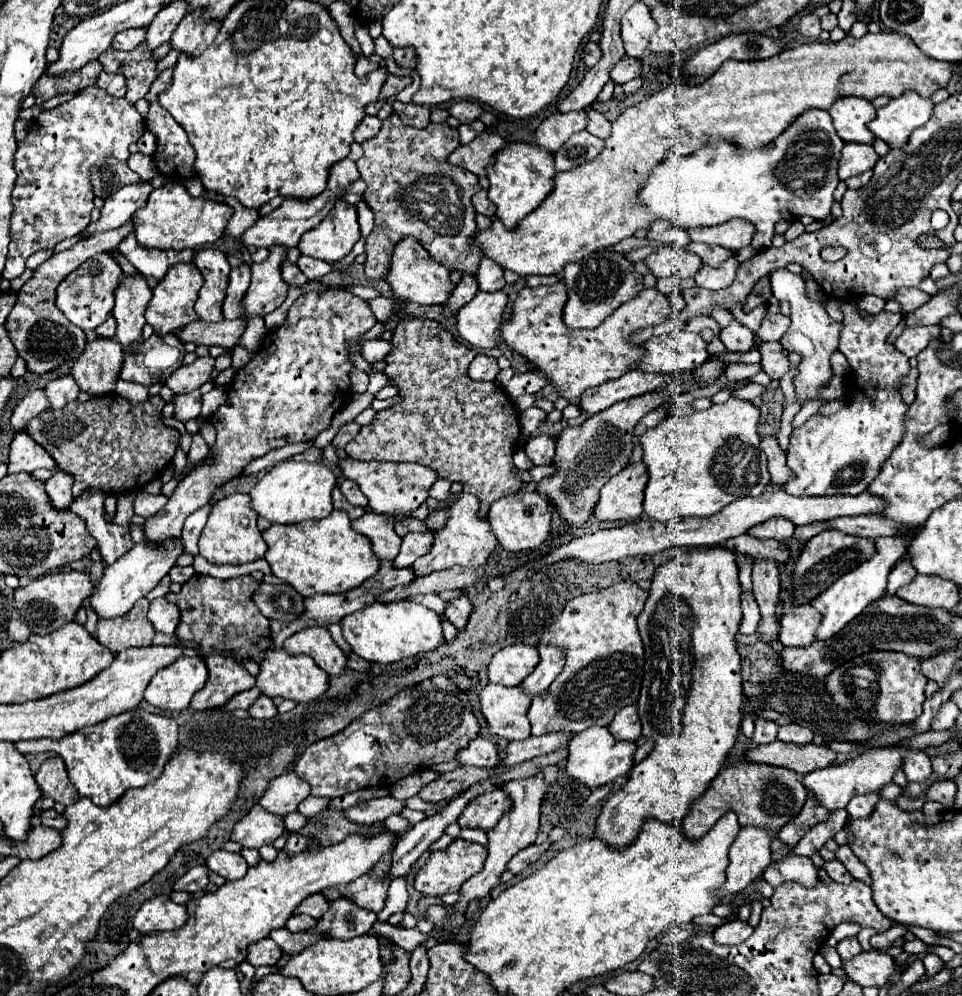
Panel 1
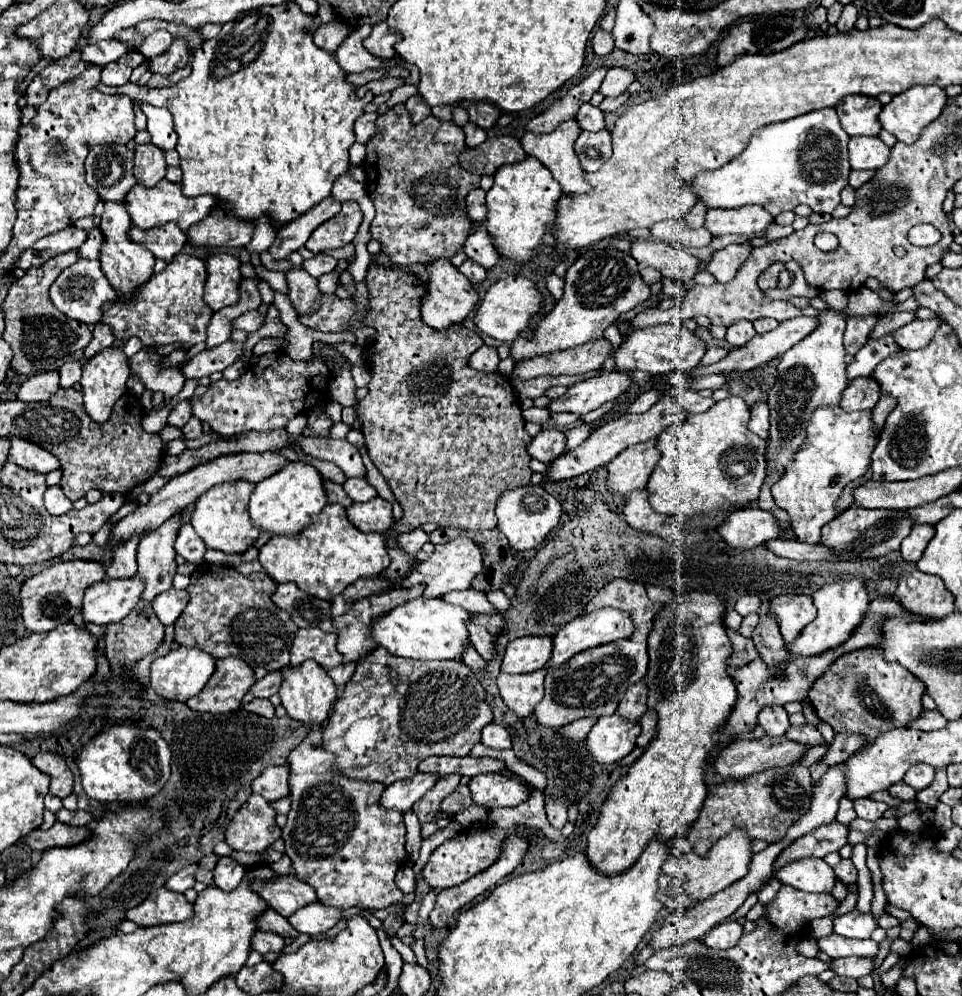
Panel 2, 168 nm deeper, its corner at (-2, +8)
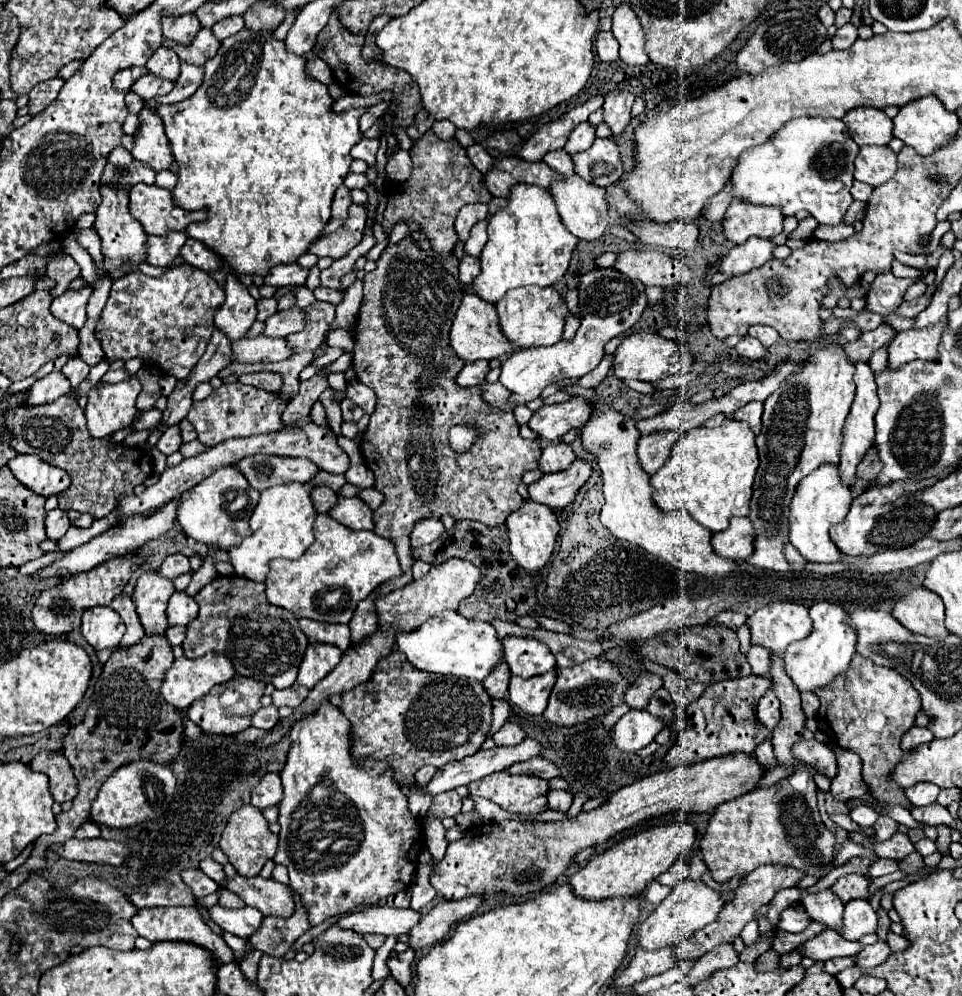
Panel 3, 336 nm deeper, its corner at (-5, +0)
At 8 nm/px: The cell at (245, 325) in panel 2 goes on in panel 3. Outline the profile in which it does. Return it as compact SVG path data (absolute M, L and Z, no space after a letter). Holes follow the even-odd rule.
M292 306L284 312L276 312L274 316L270 316L270 320L266 320L266 330L264 336L272 336L272 338L286 338L290 334L302 332L306 324L306 316L304 310L298 306Z

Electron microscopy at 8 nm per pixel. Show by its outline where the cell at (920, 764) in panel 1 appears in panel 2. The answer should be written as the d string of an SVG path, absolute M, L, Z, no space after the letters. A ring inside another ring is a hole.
M911 764L911 768L907 770L903 782L913 786L915 790L921 790L921 788L927 788L927 784L931 784L933 780L933 774L935 774L935 768L931 768L929 764Z

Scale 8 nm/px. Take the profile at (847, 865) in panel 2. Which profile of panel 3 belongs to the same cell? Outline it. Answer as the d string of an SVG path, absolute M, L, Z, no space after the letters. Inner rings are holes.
M848 874L848 876L838 878L836 884L832 884L830 890L842 900L842 904L846 904L854 898L870 898L872 896L870 882L864 876L858 876L858 874Z

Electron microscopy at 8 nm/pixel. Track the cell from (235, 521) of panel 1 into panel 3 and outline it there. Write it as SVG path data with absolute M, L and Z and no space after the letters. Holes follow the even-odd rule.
M224 466L182 494L176 520L186 536L204 544L220 544L226 550L250 536L248 518L252 516L254 504L258 504L258 496L260 492L248 484L236 466Z

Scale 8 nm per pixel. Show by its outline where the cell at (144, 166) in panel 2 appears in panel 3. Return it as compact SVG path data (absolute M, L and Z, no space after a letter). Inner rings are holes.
M144 106L138 114L138 120L140 120L140 126L134 136L134 146L130 152L138 160L150 164L156 172L166 170L174 158L172 158L170 144L164 134L164 124L160 116L154 112L152 106Z

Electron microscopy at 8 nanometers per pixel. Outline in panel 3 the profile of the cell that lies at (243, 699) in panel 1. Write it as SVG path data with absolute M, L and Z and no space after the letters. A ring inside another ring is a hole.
M298 684L292 685L292 688L286 688L286 690L274 690L272 694L272 702L276 708L280 706L290 706L290 708L298 708L298 704L302 704L308 696L308 690L304 686L298 686Z

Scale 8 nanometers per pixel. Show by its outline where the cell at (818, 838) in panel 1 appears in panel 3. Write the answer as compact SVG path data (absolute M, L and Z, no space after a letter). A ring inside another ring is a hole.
M768 864L768 866L762 866L762 868L756 868L754 872L750 872L742 884L734 890L734 900L724 904L722 912L718 914L718 920L716 922L710 922L706 924L702 930L698 930L690 940L674 946L674 958L676 958L676 964L684 962L684 960L698 960L700 956L704 956L706 952L714 950L716 946L720 944L732 944L734 938L742 932L742 928L754 920L754 914L760 906L768 904L774 894L782 888L790 888L790 886L796 886L796 882L802 878L802 872L794 870L794 868L786 868L786 866L780 866L780 864Z

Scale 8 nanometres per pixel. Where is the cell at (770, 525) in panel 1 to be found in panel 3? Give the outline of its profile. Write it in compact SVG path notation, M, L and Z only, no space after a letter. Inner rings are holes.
M732 518L730 526L712 534L712 548L718 556L730 560L746 560L754 550L754 530L748 518Z

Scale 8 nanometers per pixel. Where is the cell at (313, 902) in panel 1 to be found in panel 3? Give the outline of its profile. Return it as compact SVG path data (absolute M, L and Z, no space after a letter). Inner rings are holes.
M234 876L234 878L224 878L220 882L220 888L238 894L246 906L258 908L264 916L274 914L286 918L294 910L292 888L276 880L266 880L262 876L254 876L254 878Z

